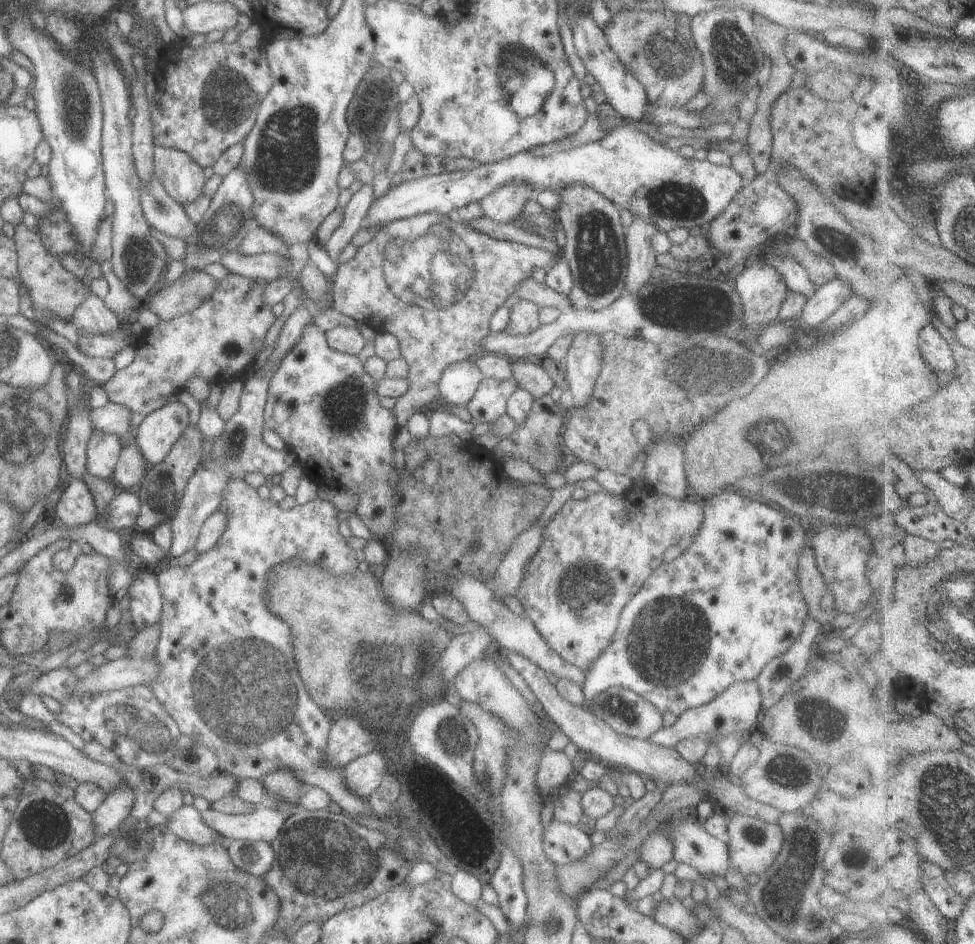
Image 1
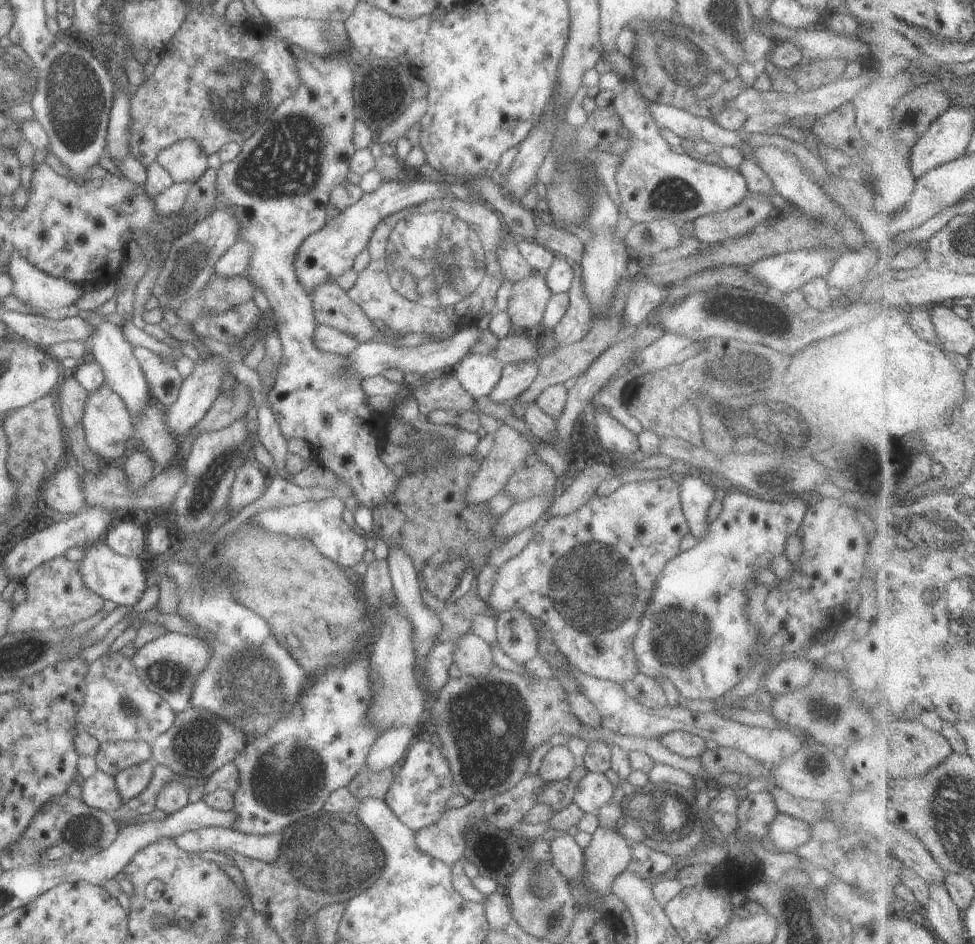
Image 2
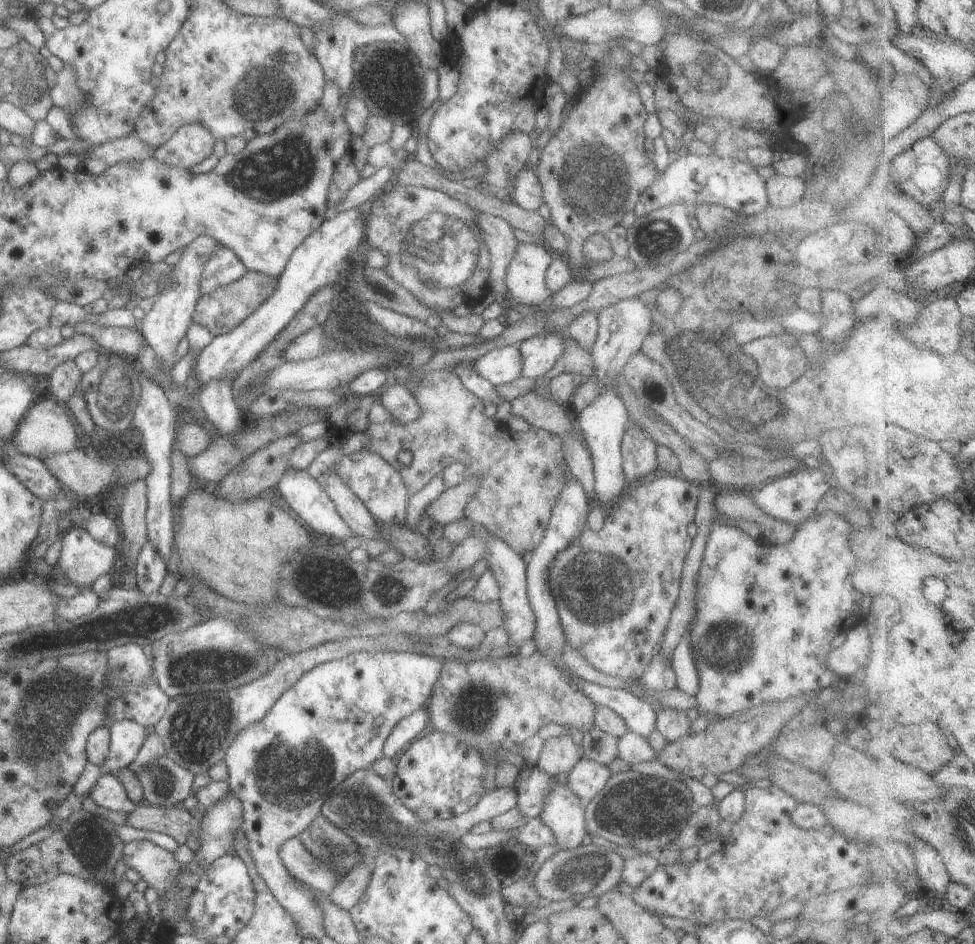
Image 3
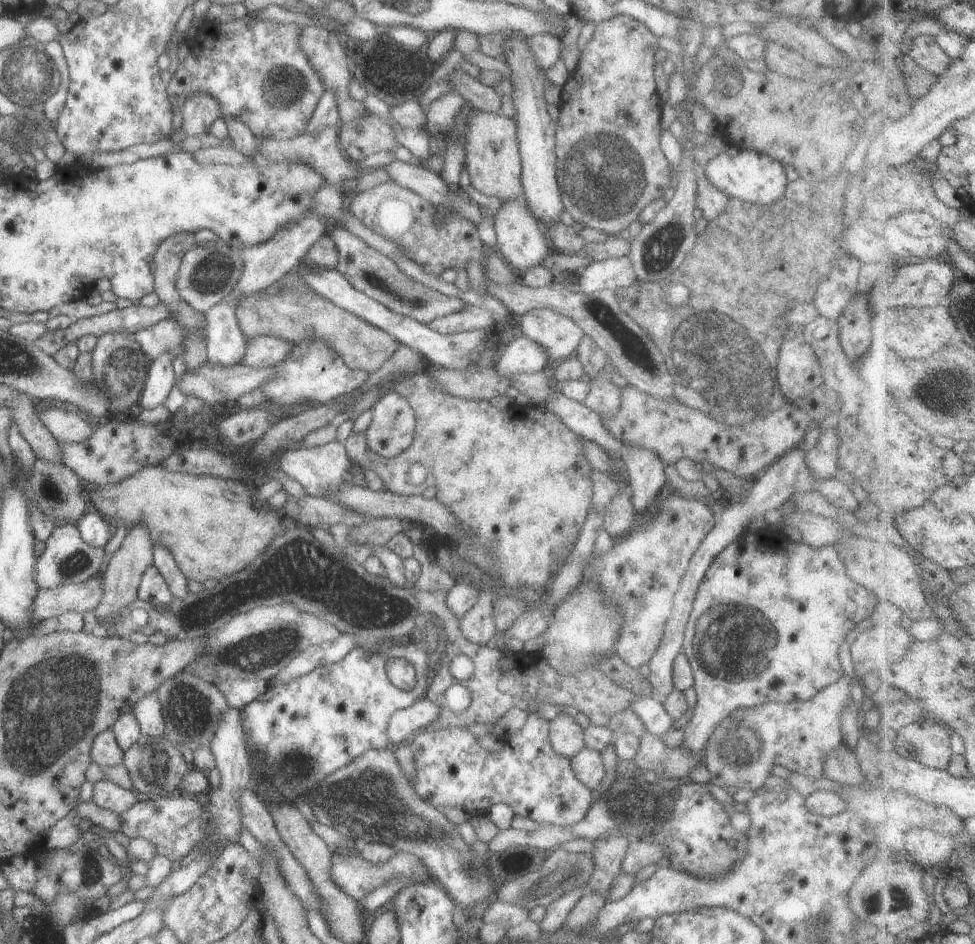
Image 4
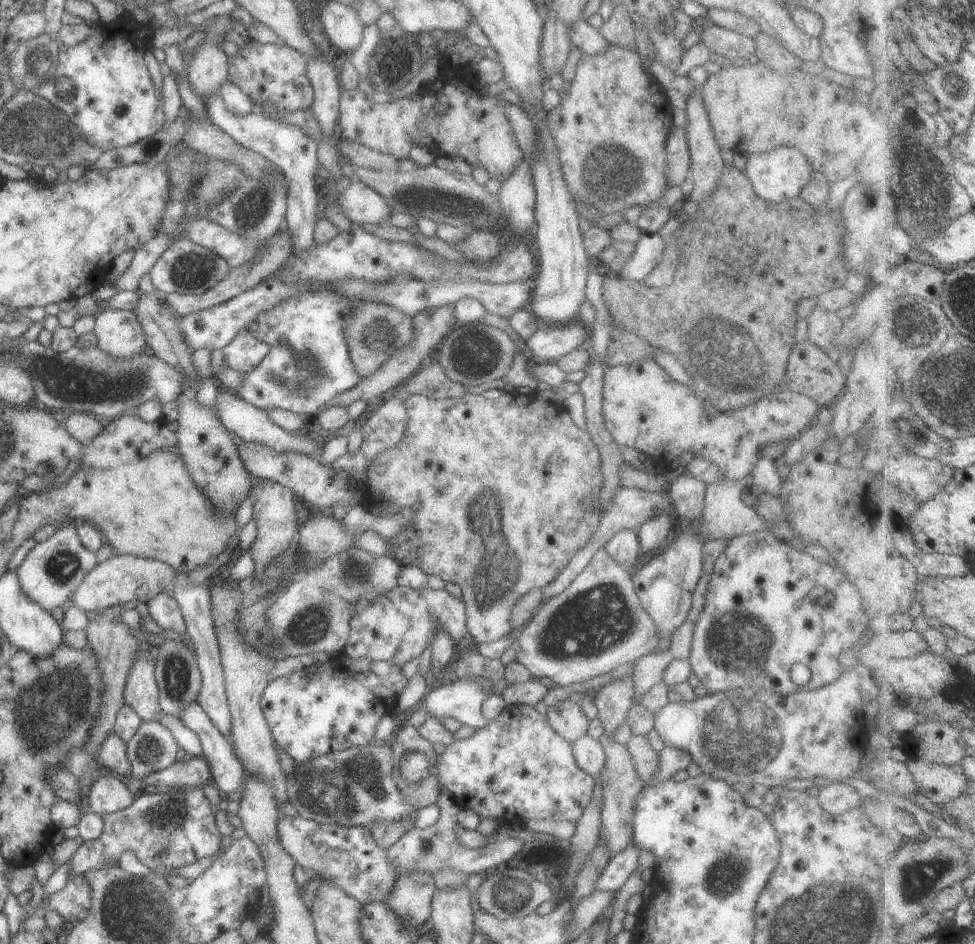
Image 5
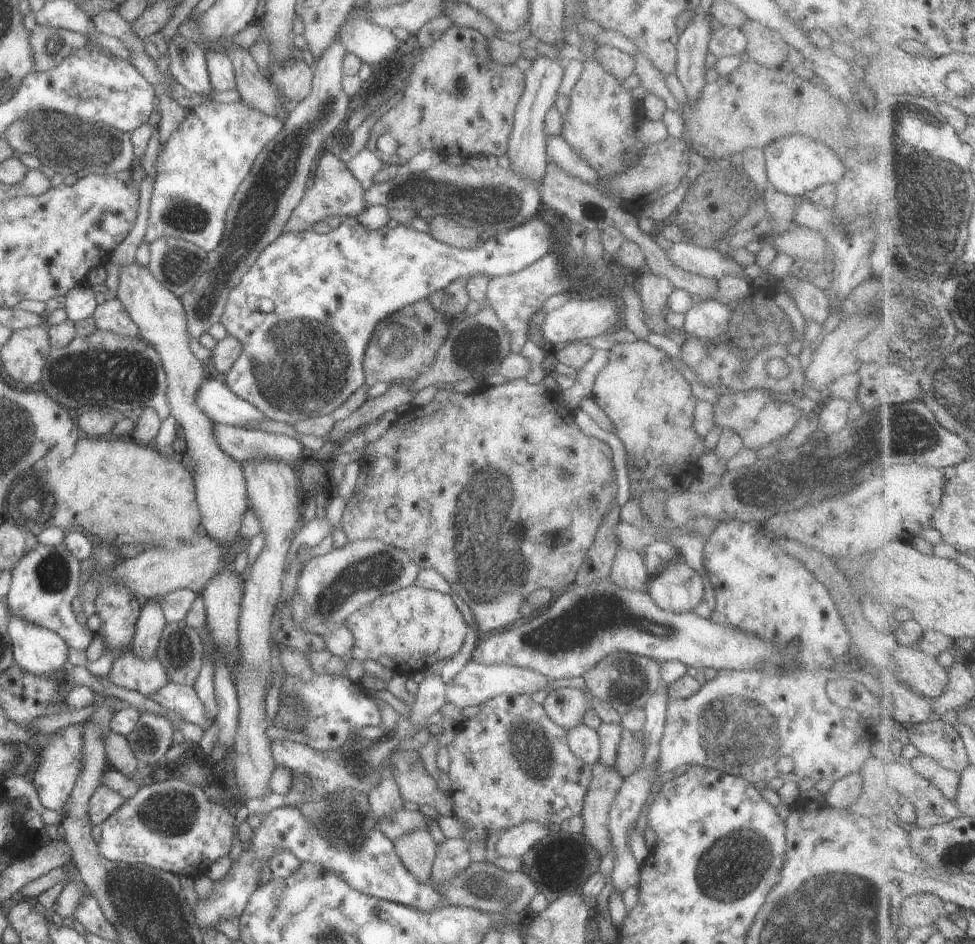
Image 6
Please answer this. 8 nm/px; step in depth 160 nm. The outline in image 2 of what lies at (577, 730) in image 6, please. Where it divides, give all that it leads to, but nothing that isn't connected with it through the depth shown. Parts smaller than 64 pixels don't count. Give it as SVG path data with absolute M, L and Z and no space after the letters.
M587 771L577 782L572 802L581 812L597 813L598 808L606 803L615 792L615 785L604 773Z

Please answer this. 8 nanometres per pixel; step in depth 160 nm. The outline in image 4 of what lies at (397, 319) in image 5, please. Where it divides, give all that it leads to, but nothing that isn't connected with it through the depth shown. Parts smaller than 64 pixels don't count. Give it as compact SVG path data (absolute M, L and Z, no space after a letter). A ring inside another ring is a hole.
M292 269L287 274L277 278L267 288L239 296L233 306L237 326L243 334L246 342L259 336L271 336L287 340L287 342L299 342L299 338L321 338L325 346L329 346L343 364L351 369L358 369L367 373L378 370L395 350L400 346L389 334L363 322L351 312L345 312L343 308L333 306L327 299L310 290L301 276ZM309 320L317 322L309 322Z

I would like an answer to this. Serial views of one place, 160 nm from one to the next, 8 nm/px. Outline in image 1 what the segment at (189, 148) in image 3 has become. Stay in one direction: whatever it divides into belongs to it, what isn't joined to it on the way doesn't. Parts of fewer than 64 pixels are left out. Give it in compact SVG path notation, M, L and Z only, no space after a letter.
M153 147L153 176L180 205L194 202L206 182L202 168L187 154L169 147Z

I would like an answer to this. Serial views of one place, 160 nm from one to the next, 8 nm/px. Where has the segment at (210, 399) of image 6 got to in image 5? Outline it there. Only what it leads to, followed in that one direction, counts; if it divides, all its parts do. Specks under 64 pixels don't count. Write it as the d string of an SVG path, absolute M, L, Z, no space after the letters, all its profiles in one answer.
M221 387L217 390L215 398L213 399L216 406L216 416L219 422L241 441L251 441L259 443L260 445L268 446L274 450L274 453L281 454L286 452L300 452L310 455L311 452L322 450L325 440L316 438L310 435L301 435L295 433L288 433L277 424L272 423L265 411L255 407L248 402L245 402L236 393Z

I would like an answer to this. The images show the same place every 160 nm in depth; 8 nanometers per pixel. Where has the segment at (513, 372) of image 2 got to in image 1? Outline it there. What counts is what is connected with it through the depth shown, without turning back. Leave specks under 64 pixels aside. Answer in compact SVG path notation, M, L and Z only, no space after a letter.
M511 376L504 381L483 377L474 395L465 405L474 424L491 422L506 414L509 395L518 388L517 381Z

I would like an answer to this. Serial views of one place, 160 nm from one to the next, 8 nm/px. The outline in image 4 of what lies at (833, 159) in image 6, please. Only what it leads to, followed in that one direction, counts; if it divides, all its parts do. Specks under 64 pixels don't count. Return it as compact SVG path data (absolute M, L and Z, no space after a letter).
M729 149L723 151L710 159L699 175L707 177L708 181L716 186L716 189L724 192L727 196L763 207L769 207L769 204L773 204L775 200L783 201L785 184L787 184L783 166L777 160L773 160L771 156L759 154L755 150Z

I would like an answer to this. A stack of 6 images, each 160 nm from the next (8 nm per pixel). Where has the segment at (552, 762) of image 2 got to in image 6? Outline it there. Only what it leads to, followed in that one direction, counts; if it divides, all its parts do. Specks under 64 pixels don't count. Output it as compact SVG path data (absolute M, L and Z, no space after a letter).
M578 684L546 691L542 707L545 714L562 729L567 730L582 722L583 713L589 708L589 698L582 694Z

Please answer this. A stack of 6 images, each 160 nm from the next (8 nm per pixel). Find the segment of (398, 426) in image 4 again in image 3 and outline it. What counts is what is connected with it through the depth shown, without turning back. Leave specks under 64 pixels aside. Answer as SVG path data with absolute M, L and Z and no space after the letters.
M391 385L381 394L379 403L390 414L389 423L395 425L413 422L420 413L416 399L407 392L405 385Z

